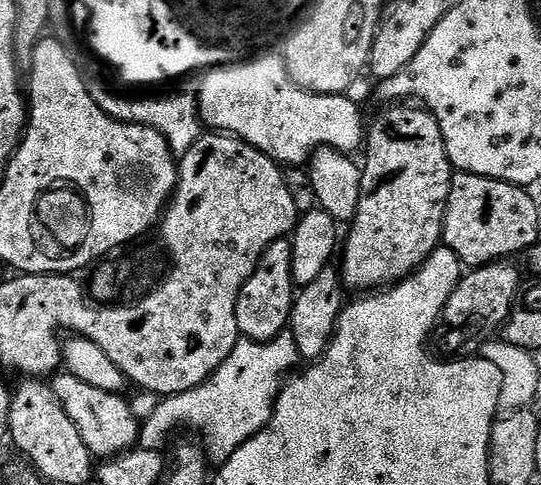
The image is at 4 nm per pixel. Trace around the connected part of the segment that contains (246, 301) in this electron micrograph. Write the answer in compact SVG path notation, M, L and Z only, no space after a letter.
M290 237L277 240L265 248L253 276L245 280L241 296L237 296L237 328L249 342L271 342L291 325L291 313L297 287L293 276L293 248Z

